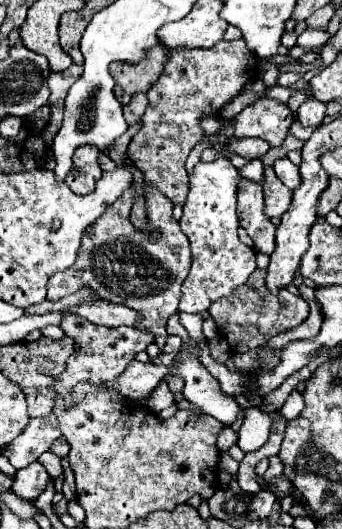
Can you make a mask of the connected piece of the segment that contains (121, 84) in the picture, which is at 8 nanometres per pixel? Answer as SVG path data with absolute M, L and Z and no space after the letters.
M152 46L144 60L138 64L130 62L112 62L110 74L116 82L114 86L114 96L122 102L128 104L130 98L138 92L148 92L150 86L156 82L158 74L164 70L164 62L168 58L168 52L164 46Z

